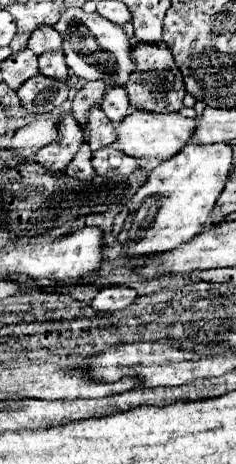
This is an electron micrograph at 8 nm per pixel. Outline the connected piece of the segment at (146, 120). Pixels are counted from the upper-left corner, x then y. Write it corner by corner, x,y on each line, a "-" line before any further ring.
132,110
124,122
116,124
116,148
122,150
128,156
148,160
148,162
162,162
168,160
170,156
178,154
190,140
192,132
196,128
194,118
184,118
178,112
174,114
152,114
146,110

